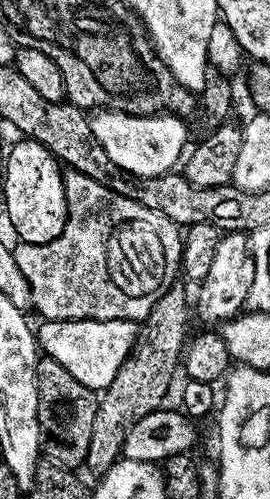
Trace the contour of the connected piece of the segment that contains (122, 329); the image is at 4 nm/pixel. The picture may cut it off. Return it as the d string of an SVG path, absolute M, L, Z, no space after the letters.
M83 318L77 322L41 321L38 326L38 346L47 357L53 358L74 380L78 380L86 389L103 392L110 380L118 376L118 368L128 358L138 337L137 323L126 320L90 320Z

